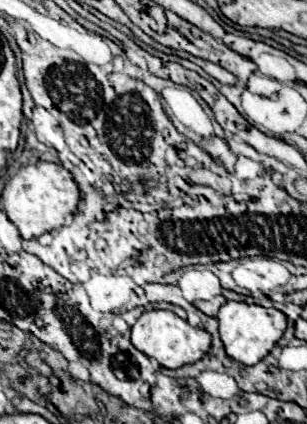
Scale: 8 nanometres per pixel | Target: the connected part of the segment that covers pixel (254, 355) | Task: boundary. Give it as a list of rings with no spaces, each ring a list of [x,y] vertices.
[[[227,301],[217,315],[219,321],[219,335],[223,341],[223,347],[229,357],[243,365],[255,365],[259,363],[279,341],[287,327],[287,317],[277,309],[265,309],[259,305],[247,305],[237,301]]]

